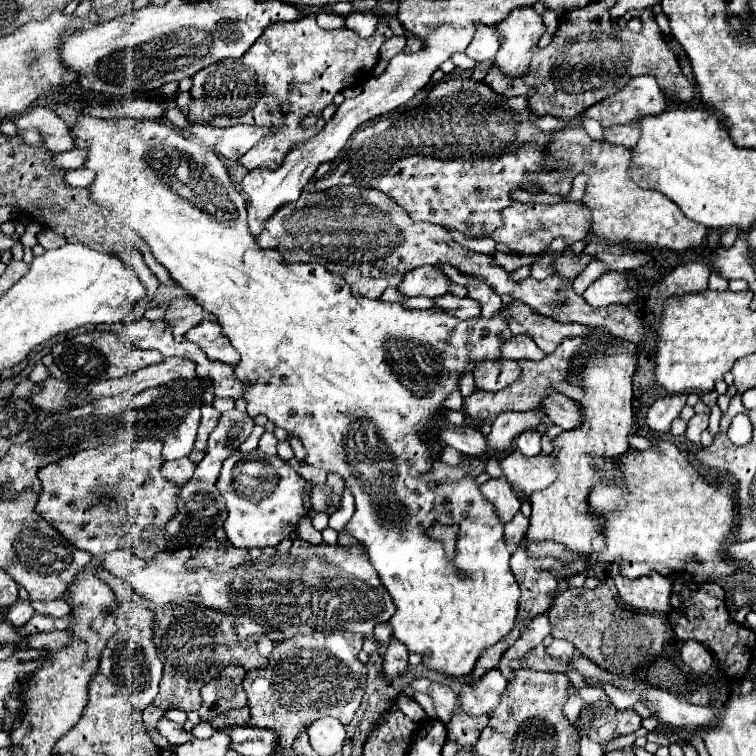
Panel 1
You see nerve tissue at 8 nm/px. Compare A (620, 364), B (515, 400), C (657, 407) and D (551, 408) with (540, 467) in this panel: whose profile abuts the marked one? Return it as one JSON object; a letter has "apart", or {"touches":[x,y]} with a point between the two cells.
{"A":{"touches":[554,478]},"B":"apart","C":"apart","D":"apart"}

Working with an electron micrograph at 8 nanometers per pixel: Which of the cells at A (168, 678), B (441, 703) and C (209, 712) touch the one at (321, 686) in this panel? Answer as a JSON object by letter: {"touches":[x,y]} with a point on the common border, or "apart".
{"A":{"touches":[258,667]},"B":"apart","C":{"touches":[244,689]}}

